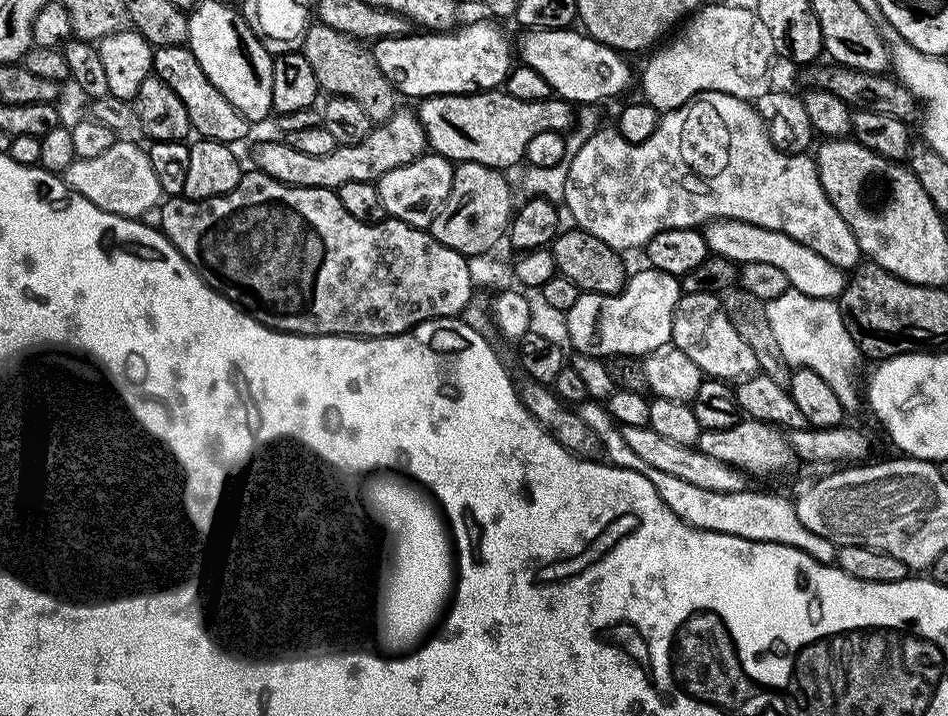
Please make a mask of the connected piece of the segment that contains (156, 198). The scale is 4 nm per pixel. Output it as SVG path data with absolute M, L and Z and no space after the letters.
M117 142L106 150L106 154L98 154L98 158L73 159L72 165L65 172L62 172L62 179L65 184L69 184L82 198L94 202L102 210L110 214L127 216L129 218L143 217L143 212L148 212L161 203L162 193L158 186L158 177L154 175L154 166L150 166L150 158L143 147L139 148L136 142Z

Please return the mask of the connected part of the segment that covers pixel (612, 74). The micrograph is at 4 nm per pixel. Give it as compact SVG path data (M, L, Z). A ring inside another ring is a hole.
M533 28L523 33L524 37L518 44L518 56L523 64L538 70L546 82L550 82L553 93L561 100L567 100L576 106L599 105L599 100L608 100L611 96L616 96L619 92L624 92L628 88L628 83L633 83L634 72L628 69L628 64L623 55L616 49L601 44L593 39L583 30L573 30L572 28L559 28L558 30L538 30Z

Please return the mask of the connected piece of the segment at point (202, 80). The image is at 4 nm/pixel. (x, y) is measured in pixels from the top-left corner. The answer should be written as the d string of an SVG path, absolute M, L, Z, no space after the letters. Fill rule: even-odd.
M179 44L155 49L152 53L152 72L162 78L162 82L166 82L166 86L170 86L170 90L174 90L174 94L178 94L178 98L186 105L186 114L190 114L190 122L197 137L230 145L235 145L236 140L247 138L250 121L238 109L230 106L226 98L222 98L214 82L210 82L210 78L202 74L198 58L194 58L188 47Z

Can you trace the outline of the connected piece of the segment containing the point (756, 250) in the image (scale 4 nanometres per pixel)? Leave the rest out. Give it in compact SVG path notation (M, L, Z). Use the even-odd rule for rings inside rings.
M714 220L703 225L702 231L708 243L708 251L713 256L730 258L738 266L750 262L766 262L782 270L795 291L810 298L836 300L842 294L846 283L845 269L826 262L822 254L814 254L810 246L802 246L802 242L778 230L766 230L762 226L754 226L741 220Z

